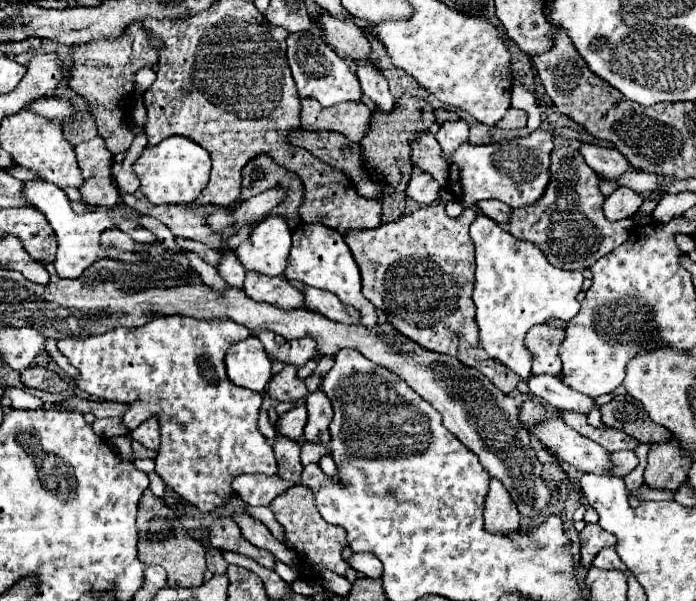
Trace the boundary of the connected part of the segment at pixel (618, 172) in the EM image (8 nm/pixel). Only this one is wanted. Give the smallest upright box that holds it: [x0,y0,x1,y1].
[580,144,634,184]

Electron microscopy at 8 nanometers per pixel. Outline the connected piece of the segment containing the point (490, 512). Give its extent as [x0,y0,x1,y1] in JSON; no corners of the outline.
[484,478,520,532]

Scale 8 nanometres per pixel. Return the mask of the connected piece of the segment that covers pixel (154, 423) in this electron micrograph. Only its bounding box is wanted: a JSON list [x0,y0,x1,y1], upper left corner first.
[130,416,160,450]

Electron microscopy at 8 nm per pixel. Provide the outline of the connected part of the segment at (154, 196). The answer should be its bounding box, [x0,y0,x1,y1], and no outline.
[132,136,210,204]

